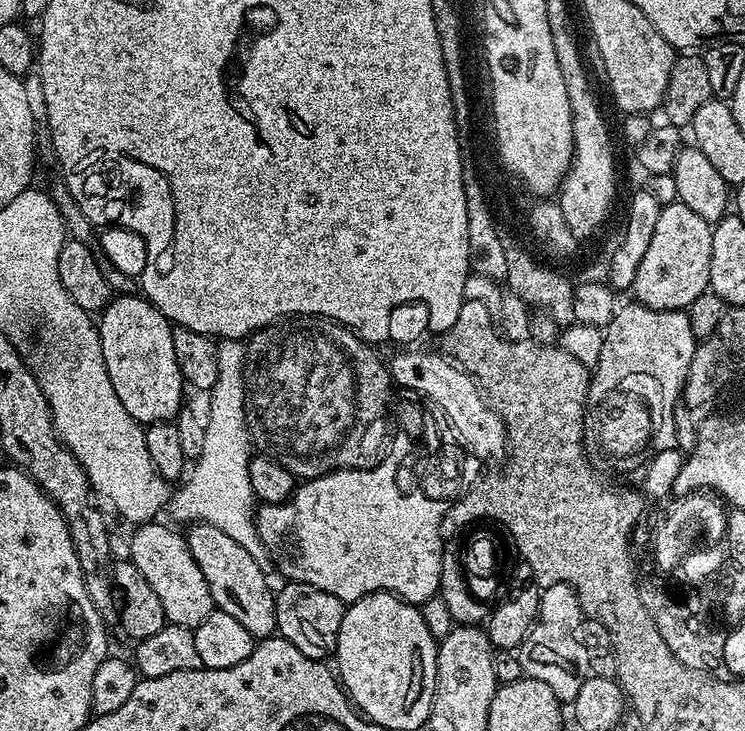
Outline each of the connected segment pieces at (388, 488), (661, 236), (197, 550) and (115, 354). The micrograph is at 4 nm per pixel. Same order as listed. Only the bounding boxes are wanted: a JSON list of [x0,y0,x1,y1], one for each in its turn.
[[256,462,446,605],[630,203,713,310],[186,523,276,638],[98,294,186,426]]

